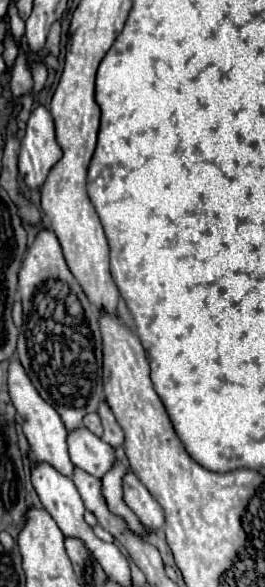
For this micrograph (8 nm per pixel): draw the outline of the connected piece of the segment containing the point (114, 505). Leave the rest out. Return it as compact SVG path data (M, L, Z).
M115 462L111 472L107 472L107 476L101 478L103 480L103 496L107 500L109 510L113 514L121 516L133 532L143 536L143 524L137 520L133 510L123 502L123 476L125 474L127 474L127 468L121 462Z

